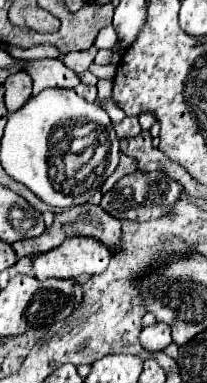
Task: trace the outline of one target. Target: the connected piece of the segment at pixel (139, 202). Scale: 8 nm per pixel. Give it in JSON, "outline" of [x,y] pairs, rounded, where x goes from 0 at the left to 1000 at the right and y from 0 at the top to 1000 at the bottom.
{"outline":[[[643,449],[594,460],[498,517],[488,543],[527,554],[565,574],[739,574],[758,564],[797,564],[816,543],[855,527],[874,512],[884,486],[855,480],[836,465],[797,460],[797,449]]]}

